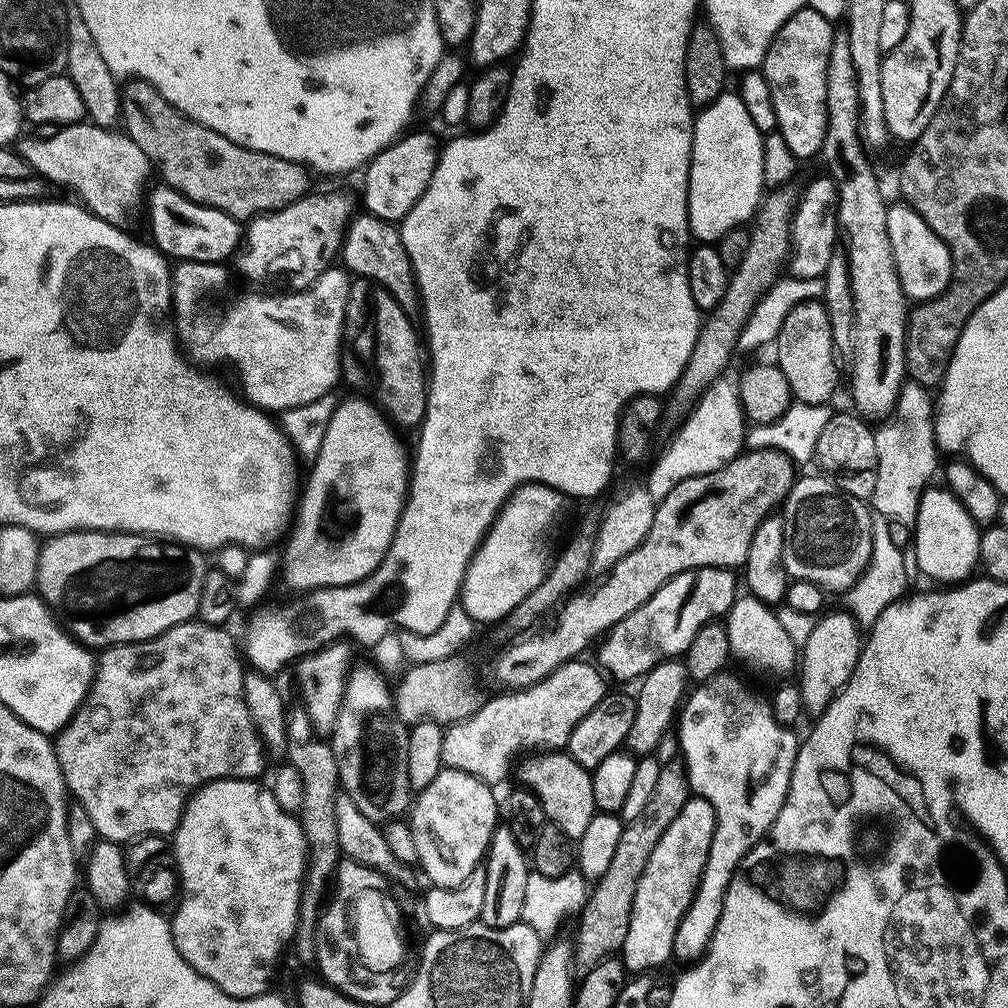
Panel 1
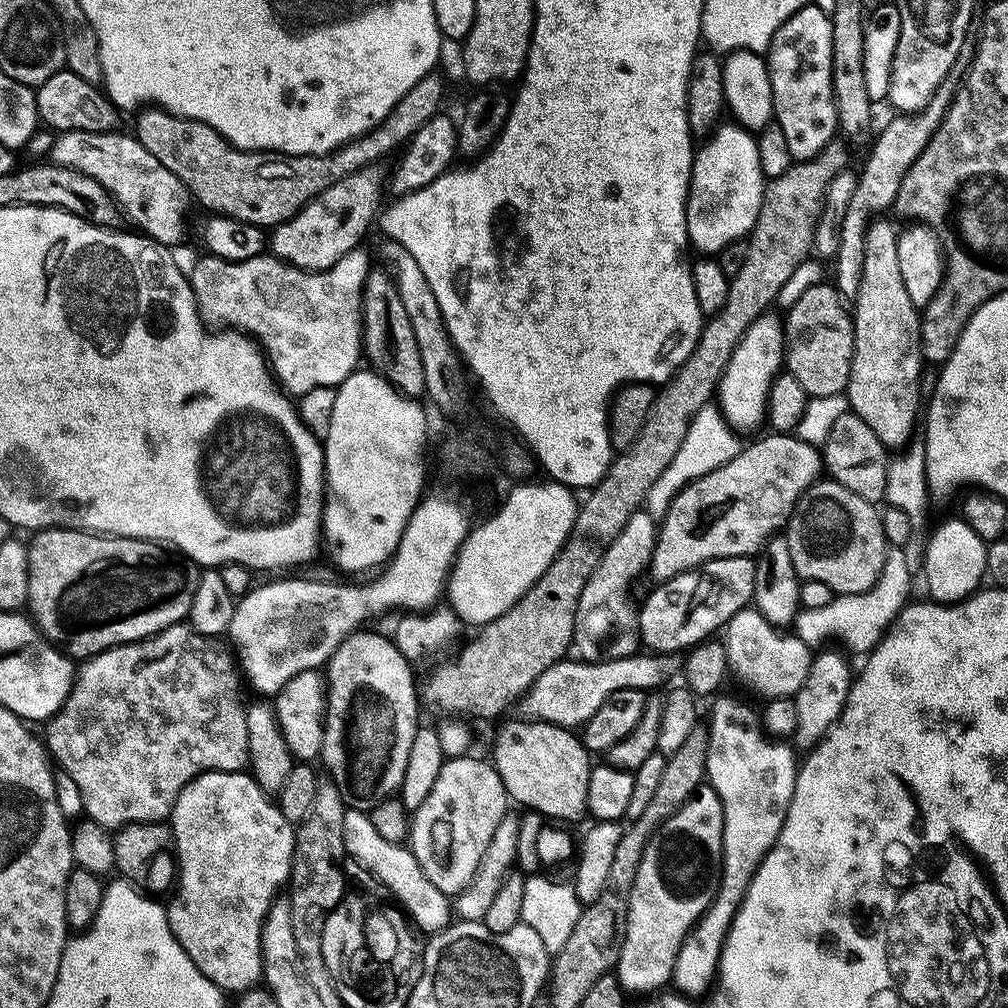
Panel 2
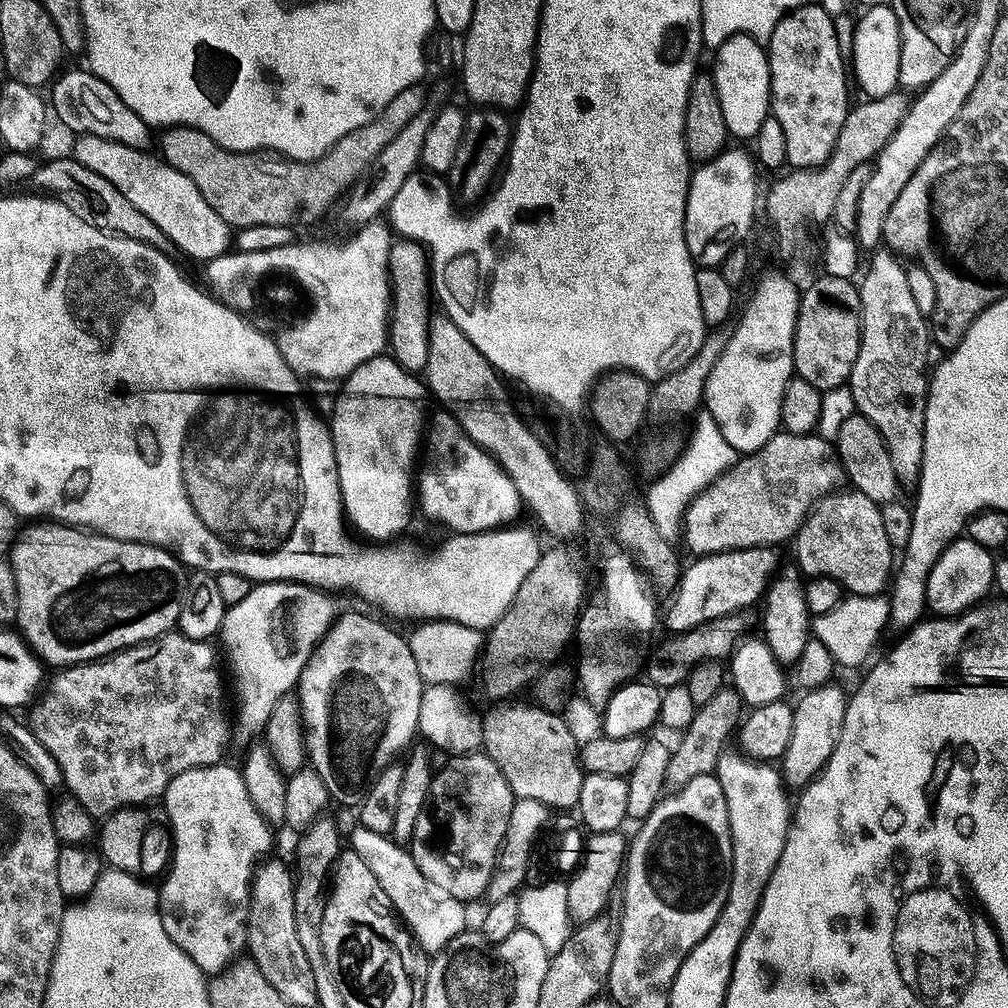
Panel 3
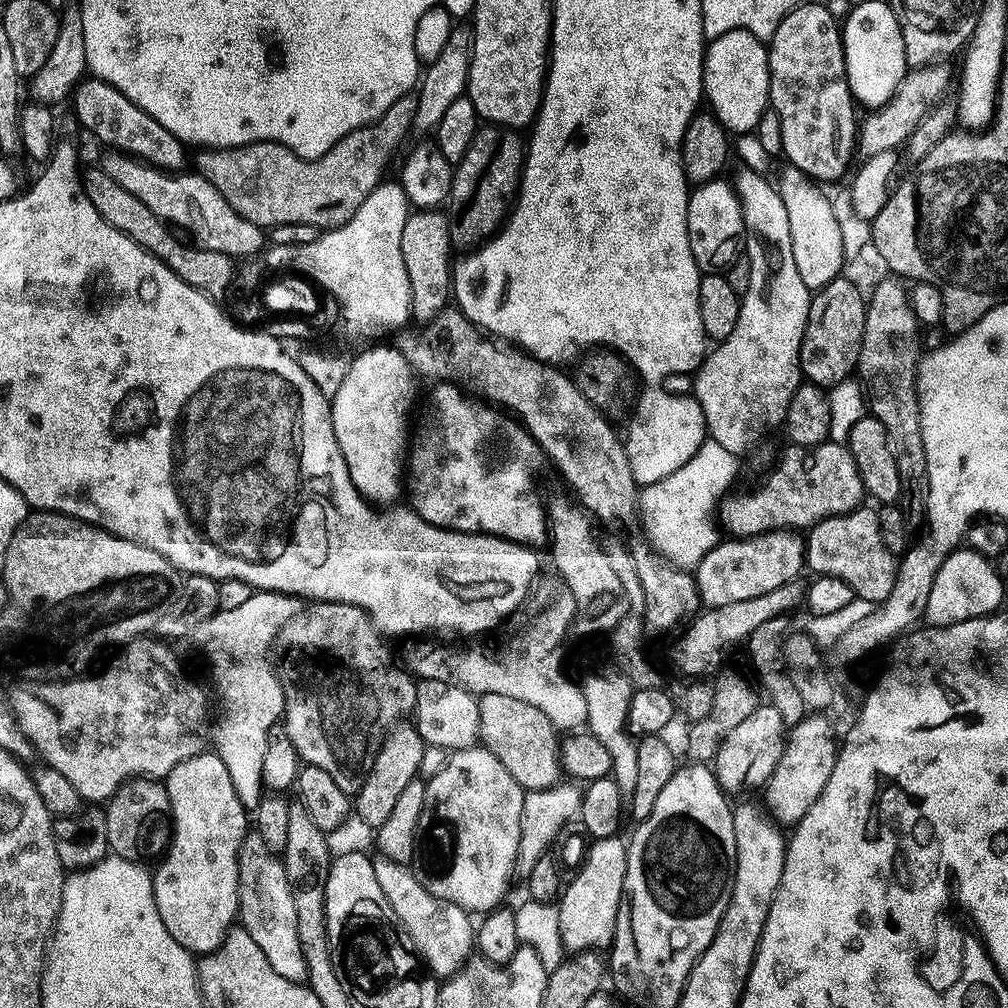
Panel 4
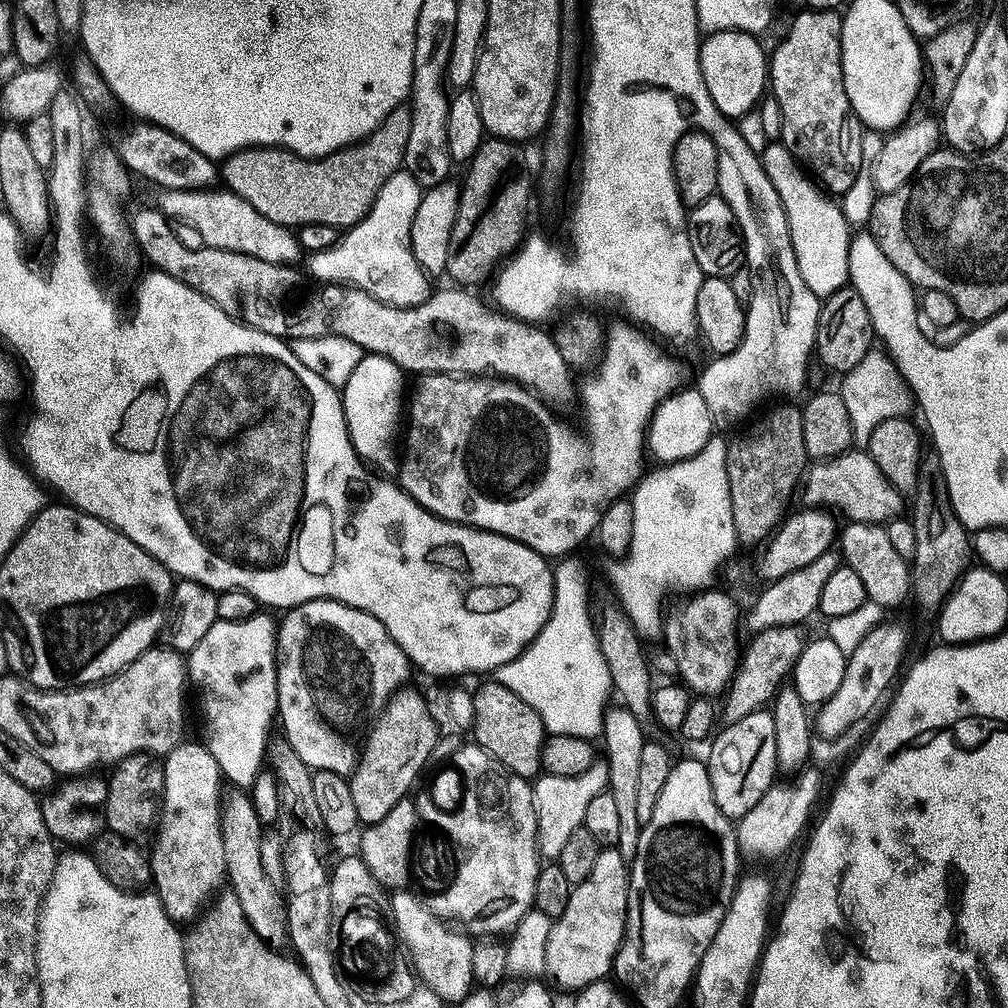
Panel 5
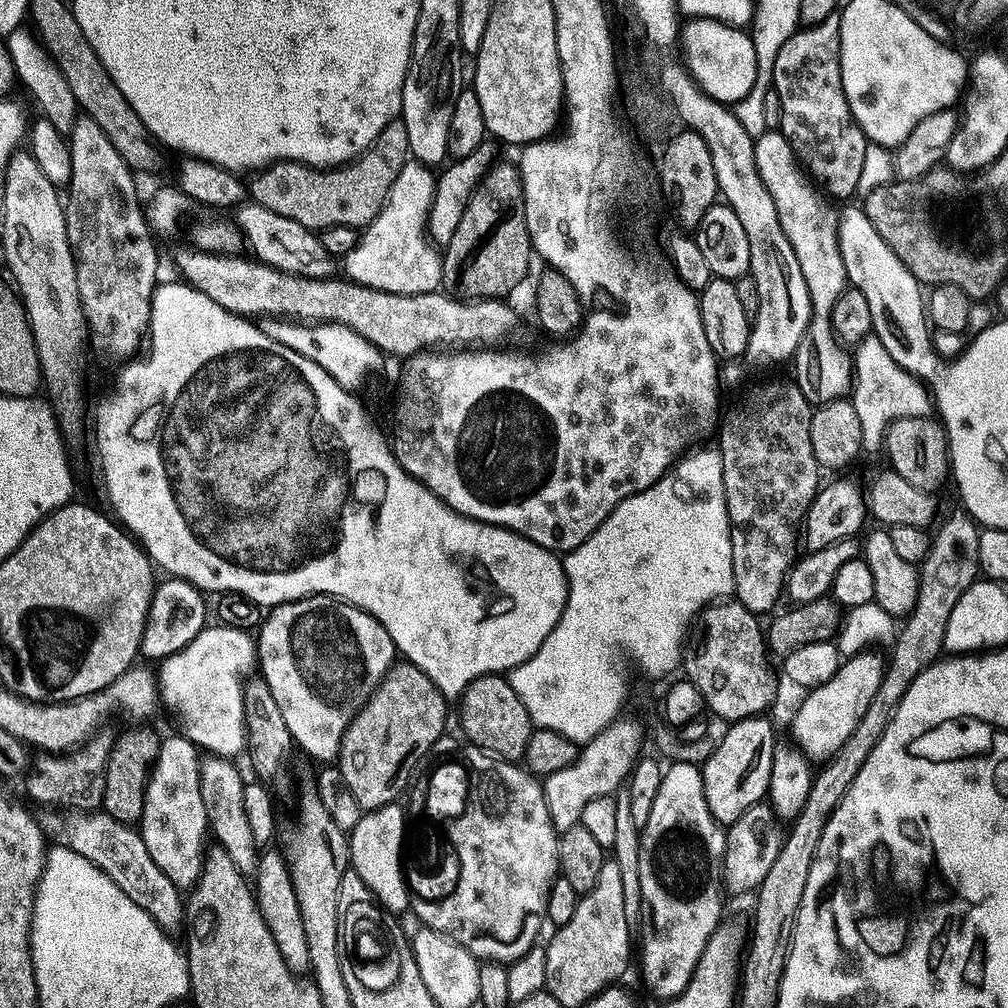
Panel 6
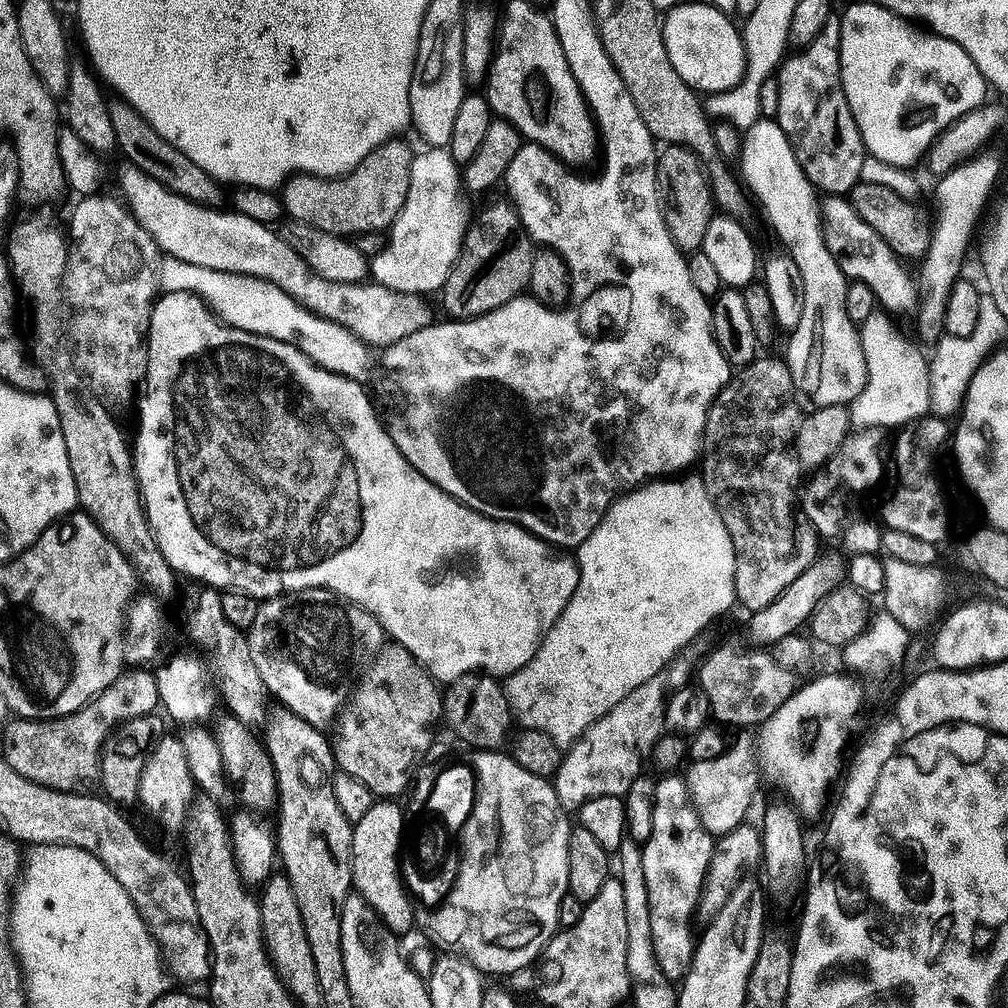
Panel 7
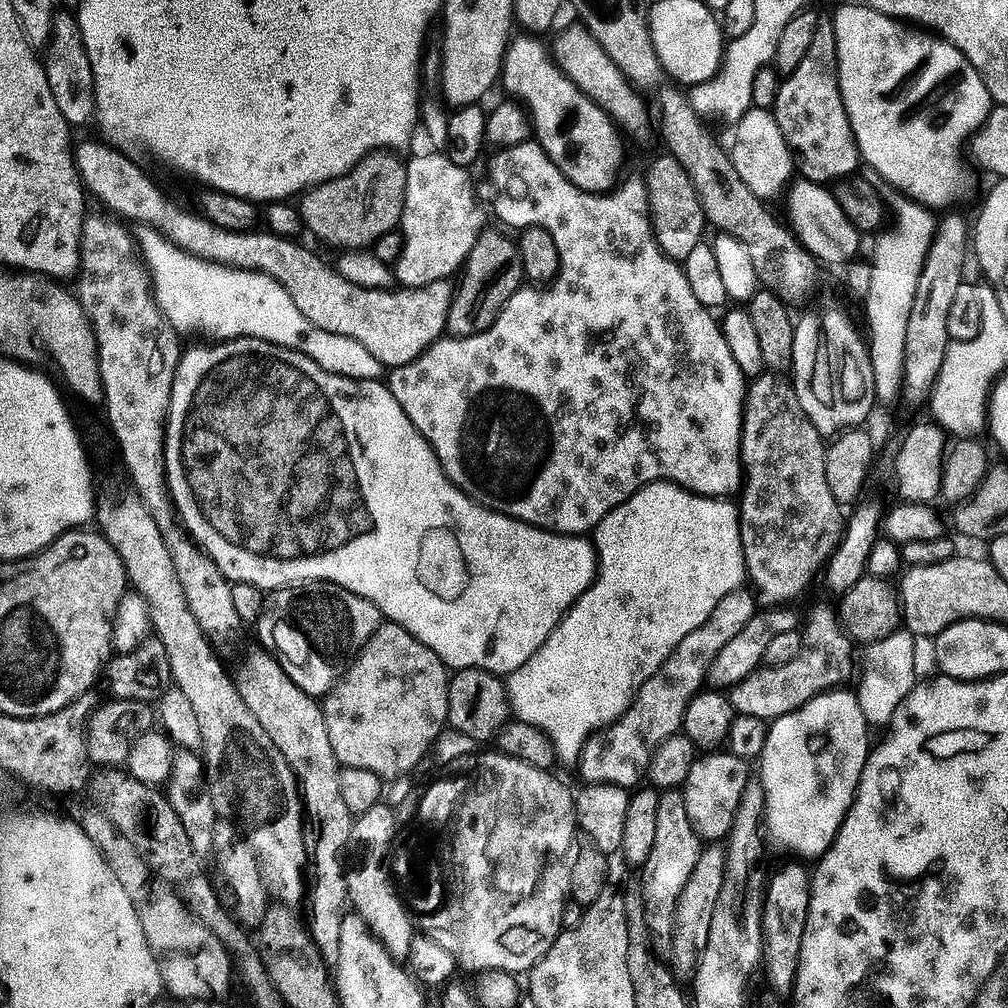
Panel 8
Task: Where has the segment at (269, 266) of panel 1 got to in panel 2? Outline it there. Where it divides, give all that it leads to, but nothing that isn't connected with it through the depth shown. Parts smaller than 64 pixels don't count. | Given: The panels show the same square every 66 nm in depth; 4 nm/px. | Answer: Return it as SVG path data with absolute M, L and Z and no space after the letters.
M364 167L354 175L348 175L303 208L293 220L275 229L270 236L271 255L286 264L293 264L295 268L301 268L303 272L315 274L328 272L338 266L342 258L357 251L363 245L360 243L364 235L371 230L372 224L374 228L377 223L381 211L380 202L383 192L386 192L388 172L380 167Z

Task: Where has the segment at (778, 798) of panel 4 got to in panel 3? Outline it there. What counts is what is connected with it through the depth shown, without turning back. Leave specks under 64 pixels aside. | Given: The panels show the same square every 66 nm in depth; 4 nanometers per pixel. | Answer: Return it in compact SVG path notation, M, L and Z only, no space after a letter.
M833 682L825 684L823 688L814 688L803 693L804 697L794 708L794 734L790 738L790 746L786 750L782 761L782 775L785 785L792 790L803 790L823 772L824 767L830 762L834 750L838 746L838 738L842 738L842 726L846 722L846 710L850 699L849 693L843 692L838 686L839 683Z

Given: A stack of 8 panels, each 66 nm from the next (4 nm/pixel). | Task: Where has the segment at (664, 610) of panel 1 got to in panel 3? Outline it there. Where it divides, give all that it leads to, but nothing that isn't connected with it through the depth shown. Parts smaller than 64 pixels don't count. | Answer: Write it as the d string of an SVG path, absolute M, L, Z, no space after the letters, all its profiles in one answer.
M775 547L740 549L707 555L697 559L697 564L687 565L680 578L680 587L671 597L672 605L668 608L669 633L692 632L716 619L747 613L747 608L754 607L756 603L757 607L767 597L768 587L777 579L781 564L776 554Z

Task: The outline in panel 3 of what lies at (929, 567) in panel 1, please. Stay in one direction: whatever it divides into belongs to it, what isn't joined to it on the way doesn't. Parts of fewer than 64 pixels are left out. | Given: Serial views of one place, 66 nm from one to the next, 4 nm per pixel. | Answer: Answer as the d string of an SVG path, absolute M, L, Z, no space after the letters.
M967 538L956 540L931 572L930 582L927 584L929 611L943 619L955 619L979 607L995 587L995 565L993 553L986 551L984 547Z

